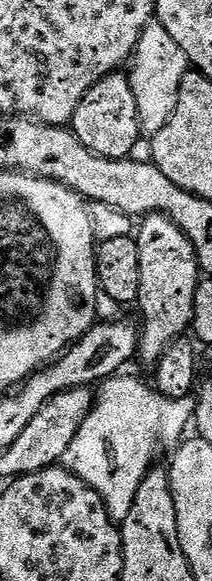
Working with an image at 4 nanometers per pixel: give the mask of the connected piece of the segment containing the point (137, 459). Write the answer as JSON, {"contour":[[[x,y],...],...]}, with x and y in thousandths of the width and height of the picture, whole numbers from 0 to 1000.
{"contour":[[[594,645],[524,647],[458,670],[443,702],[377,733],[358,754],[340,754],[340,768],[321,768],[288,797],[288,804],[358,816],[415,836],[434,836],[453,850],[472,850],[509,885],[547,898],[604,892],[604,878],[623,878],[623,862],[642,859],[642,843],[660,843],[660,830],[679,830],[708,807],[731,804],[741,792],[726,790],[778,771],[816,773],[882,749],[877,735],[901,735],[925,694],[910,680],[844,688],[802,685],[745,673],[741,666]]]}

